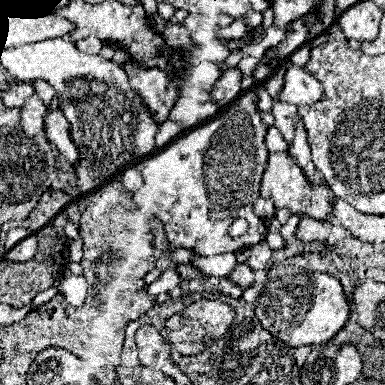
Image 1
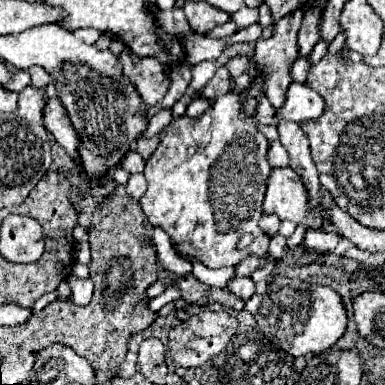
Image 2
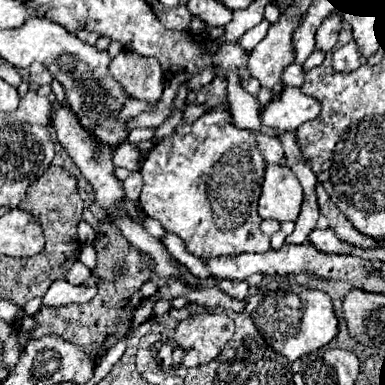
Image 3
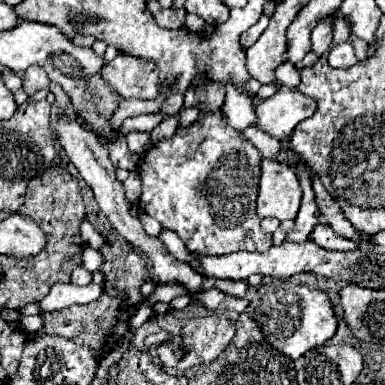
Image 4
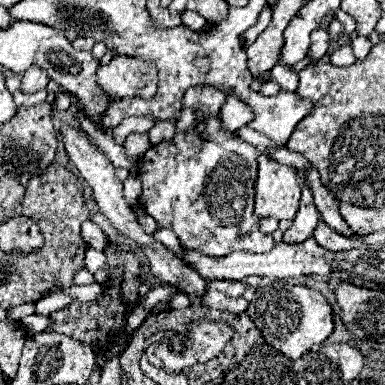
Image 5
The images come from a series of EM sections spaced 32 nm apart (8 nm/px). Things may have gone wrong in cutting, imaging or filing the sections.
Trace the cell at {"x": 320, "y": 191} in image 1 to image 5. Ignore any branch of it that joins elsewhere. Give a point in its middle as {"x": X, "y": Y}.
{"x": 278, "y": 189}

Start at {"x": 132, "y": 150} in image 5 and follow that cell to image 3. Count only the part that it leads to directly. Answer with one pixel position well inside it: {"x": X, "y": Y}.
{"x": 137, "y": 136}

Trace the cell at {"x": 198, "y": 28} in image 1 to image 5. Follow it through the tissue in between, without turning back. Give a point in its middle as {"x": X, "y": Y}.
{"x": 203, "y": 0}

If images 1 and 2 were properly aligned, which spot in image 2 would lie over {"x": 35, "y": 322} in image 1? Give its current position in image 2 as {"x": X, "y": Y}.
{"x": 40, "y": 322}

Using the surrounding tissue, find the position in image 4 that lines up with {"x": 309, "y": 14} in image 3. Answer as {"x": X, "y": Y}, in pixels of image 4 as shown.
{"x": 306, "y": 12}

